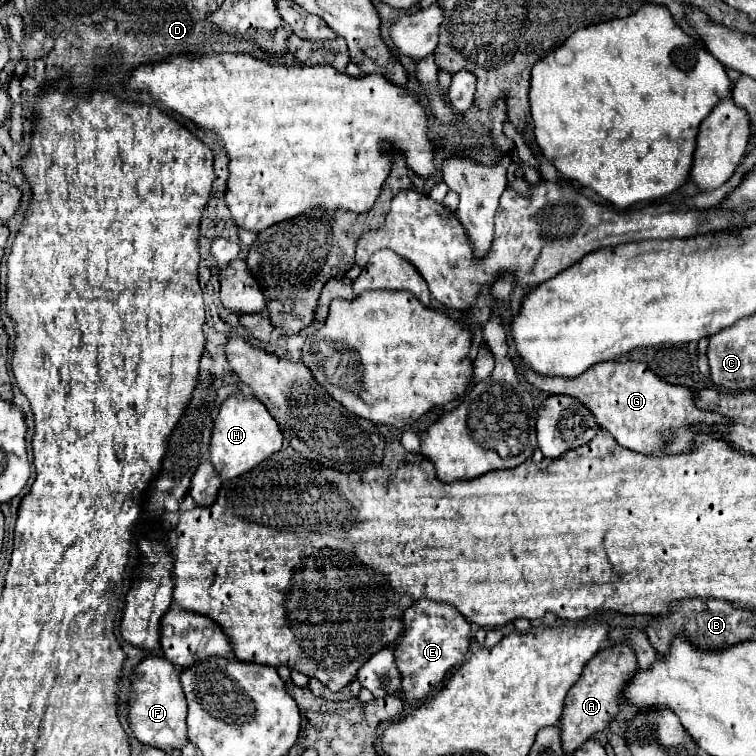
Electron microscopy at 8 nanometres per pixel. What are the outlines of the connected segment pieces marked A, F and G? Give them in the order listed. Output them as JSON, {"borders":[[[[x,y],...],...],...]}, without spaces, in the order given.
{"borders":[[[[619,645],[615,649],[603,649],[585,665],[581,677],[567,693],[565,709],[559,719],[565,755],[575,753],[573,749],[579,749],[589,737],[607,729],[609,721],[623,703],[623,687],[635,675],[635,669],[637,669],[637,659],[627,645]]],[[[149,655],[145,657],[129,677],[131,691],[127,697],[127,721],[133,731],[133,737],[143,745],[175,751],[187,743],[187,705],[185,695],[179,685],[179,669],[171,665],[165,657]]],[[[607,361],[593,365],[587,373],[581,373],[575,379],[567,377],[543,377],[535,375],[527,365],[517,367],[523,377],[537,389],[545,391],[547,395],[569,395],[577,397],[587,409],[595,415],[599,427],[607,429],[621,447],[645,453],[645,455],[663,455],[665,445],[661,441],[661,433],[667,429],[675,431],[675,439],[667,445],[669,453],[683,453],[691,449],[691,441],[695,437],[695,429],[687,427],[693,423],[723,423],[725,419],[711,411],[701,411],[693,403],[693,393],[687,387],[669,385],[661,381],[653,371],[639,361]]]]}

